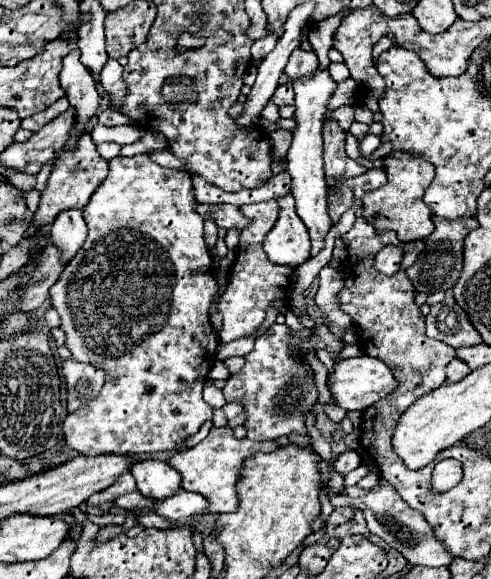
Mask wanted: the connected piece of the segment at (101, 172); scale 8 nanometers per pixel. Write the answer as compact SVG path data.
M85 131L83 135L79 135L77 145L73 149L61 151L59 157L55 159L49 181L47 181L47 187L41 193L39 209L33 217L33 225L35 227L45 227L45 225L53 223L53 217L57 217L57 213L61 213L61 209L85 207L89 203L91 195L95 193L95 189L105 181L107 175L109 175L109 163L99 155L95 141L91 139L89 131Z

